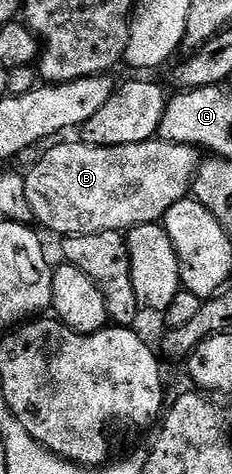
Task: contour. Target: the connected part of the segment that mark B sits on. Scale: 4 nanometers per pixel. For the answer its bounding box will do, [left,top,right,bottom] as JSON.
[25,137,203,237]

